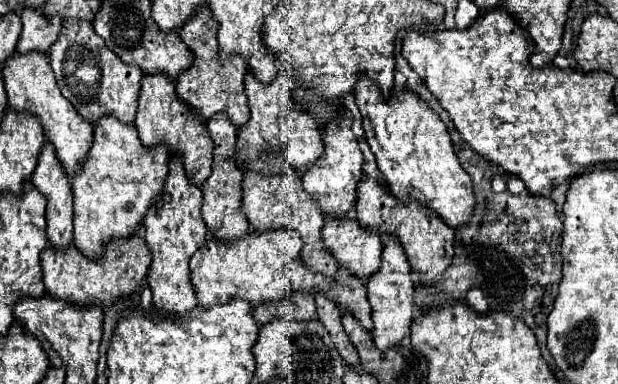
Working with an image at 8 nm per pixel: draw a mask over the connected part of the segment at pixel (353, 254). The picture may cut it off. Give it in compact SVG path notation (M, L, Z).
M329 218L329 222L323 224L321 236L337 264L351 270L363 282L381 266L381 236L361 228L357 218Z

